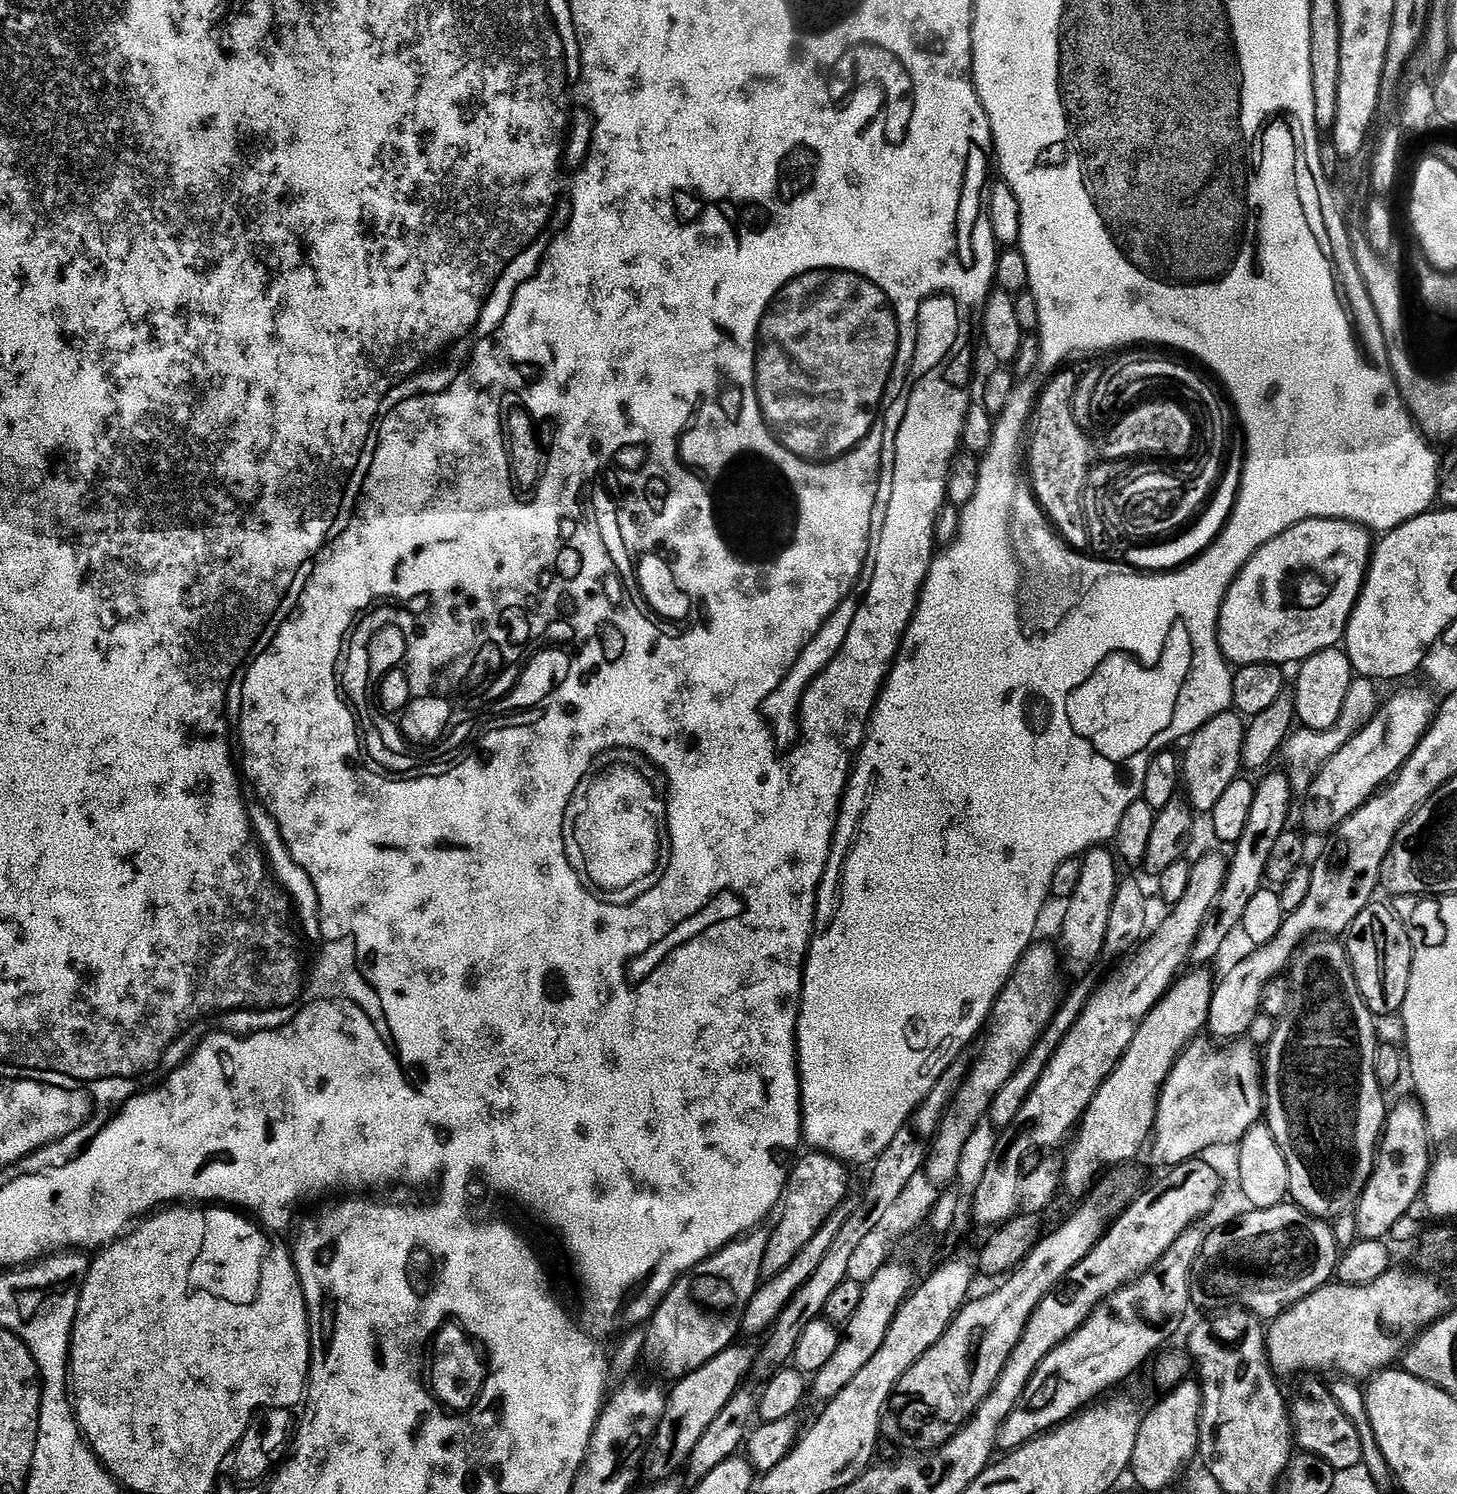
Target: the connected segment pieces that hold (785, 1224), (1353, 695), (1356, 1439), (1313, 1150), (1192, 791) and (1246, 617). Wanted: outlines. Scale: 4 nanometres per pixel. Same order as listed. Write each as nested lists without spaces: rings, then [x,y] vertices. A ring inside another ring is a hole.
[[[813,1151],[811,1155],[802,1157],[800,1161],[797,1159],[791,1165],[788,1185],[784,1188],[782,1203],[775,1217],[776,1229],[769,1231],[769,1244],[763,1254],[760,1271],[763,1279],[776,1277],[786,1266],[790,1266],[802,1246],[806,1246],[806,1242],[822,1230],[822,1226],[841,1208],[848,1196],[849,1169],[835,1156],[826,1156],[818,1151]]]
[[[1353,677],[1351,686],[1342,704],[1342,713],[1335,726],[1328,731],[1314,731],[1312,729],[1300,728],[1293,731],[1284,747],[1281,749],[1281,759],[1285,760],[1284,768],[1288,781],[1291,784],[1293,795],[1302,798],[1307,795],[1310,786],[1316,780],[1317,774],[1324,764],[1342,750],[1351,738],[1357,736],[1368,725],[1379,711],[1380,697],[1376,692],[1377,683],[1364,677]]]
[[[1312,1378],[1309,1380],[1312,1381],[1305,1386],[1304,1393],[1302,1393],[1296,1401],[1291,1401],[1290,1404],[1290,1415],[1294,1425],[1295,1443],[1299,1445],[1303,1451],[1312,1452],[1315,1456],[1326,1458],[1326,1462],[1330,1462],[1332,1467],[1337,1470],[1349,1468],[1350,1466],[1358,1466],[1364,1459],[1365,1437],[1360,1437],[1360,1432],[1356,1429],[1355,1422],[1340,1409],[1339,1402],[1328,1393],[1327,1386],[1314,1381],[1317,1379]]]
[[[1320,938],[1315,942],[1305,943],[1302,951],[1295,957],[1294,963],[1291,965],[1291,972],[1292,980],[1296,983],[1296,990],[1294,986],[1294,1012],[1296,1008],[1296,1017],[1293,1018],[1292,1024],[1281,1023],[1277,1027],[1274,1038],[1266,1045],[1268,1061],[1265,1059],[1262,1064],[1262,1076],[1266,1081],[1266,1123],[1286,1158],[1291,1203],[1308,1213],[1309,1216],[1332,1222],[1339,1217],[1349,1215],[1359,1204],[1360,1196],[1363,1195],[1368,1180],[1372,1177],[1372,1169],[1376,1167],[1376,1153],[1386,1127],[1385,1093],[1378,1082],[1378,1074],[1374,1074],[1374,1054],[1378,1043],[1378,1037],[1376,1037],[1377,1021],[1358,990],[1356,979],[1352,973],[1352,964],[1348,960],[1348,954],[1343,943],[1332,938]]]
[[[1229,710],[1208,720],[1203,726],[1191,733],[1188,749],[1182,752],[1182,784],[1188,793],[1186,799],[1197,813],[1212,812],[1227,787],[1235,782],[1242,772],[1244,762],[1244,730],[1246,724],[1235,711]]]
[[[1307,520],[1298,522],[1290,530],[1278,534],[1266,546],[1262,546],[1246,562],[1246,566],[1236,576],[1236,580],[1230,586],[1230,590],[1224,599],[1224,605],[1220,611],[1220,628],[1217,630],[1220,639],[1220,651],[1224,659],[1232,666],[1246,664],[1278,664],[1281,666],[1299,665],[1327,648],[1335,648],[1344,639],[1344,631],[1348,629],[1348,620],[1356,608],[1356,601],[1360,599],[1360,591],[1364,589],[1364,577],[1368,575],[1368,566],[1374,551],[1374,540],[1369,529],[1361,528],[1359,524],[1352,524],[1349,520]]]

